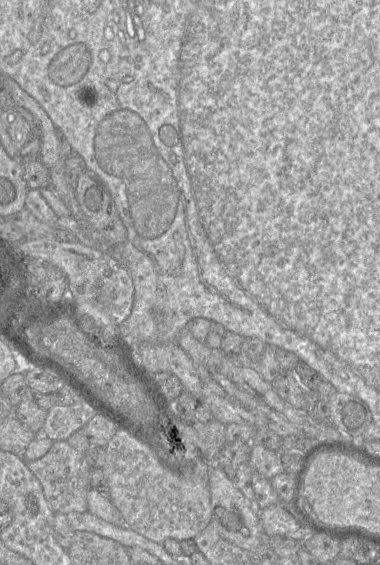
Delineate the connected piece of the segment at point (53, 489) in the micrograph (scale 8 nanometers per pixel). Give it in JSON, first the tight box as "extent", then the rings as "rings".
{"extent":[25,441,91,513],"rings":[[[67,441],[53,442],[49,451],[41,458],[25,462],[28,469],[39,480],[44,497],[54,513],[84,513],[88,511],[87,493],[90,488],[91,466],[84,452],[71,447]]]}

